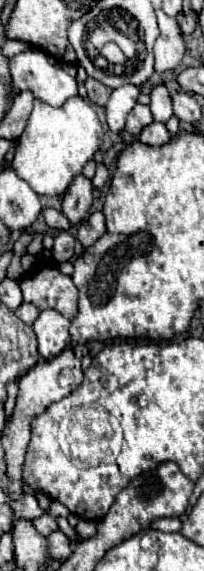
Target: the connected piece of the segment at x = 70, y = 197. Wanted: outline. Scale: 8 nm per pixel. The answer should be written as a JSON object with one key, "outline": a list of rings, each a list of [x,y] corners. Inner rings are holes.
{"outline":[[[77,175],[77,179],[73,179],[73,183],[67,187],[67,191],[63,193],[63,215],[71,221],[71,223],[81,223],[93,203],[93,195],[91,195],[91,179]]]}

